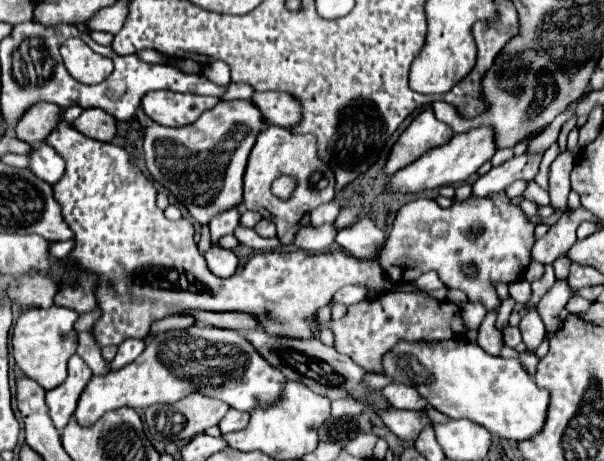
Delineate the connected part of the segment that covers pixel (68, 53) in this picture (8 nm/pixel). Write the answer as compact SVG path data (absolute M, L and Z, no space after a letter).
M69 38L61 56L69 74L83 84L99 84L113 72L113 60L94 52L81 38Z

